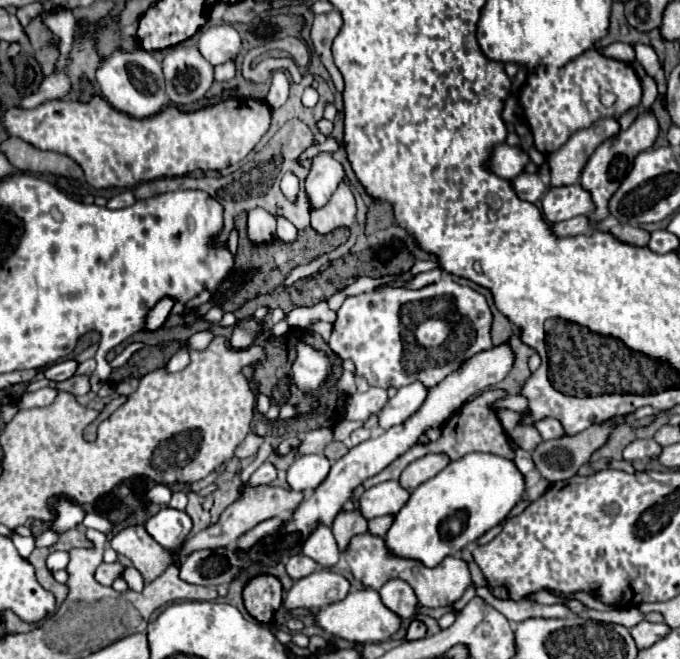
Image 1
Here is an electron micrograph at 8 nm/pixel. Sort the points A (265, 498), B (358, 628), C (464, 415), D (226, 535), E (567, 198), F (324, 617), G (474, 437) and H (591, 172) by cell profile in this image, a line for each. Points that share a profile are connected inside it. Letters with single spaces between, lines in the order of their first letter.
A D
B F
C G
E
H

